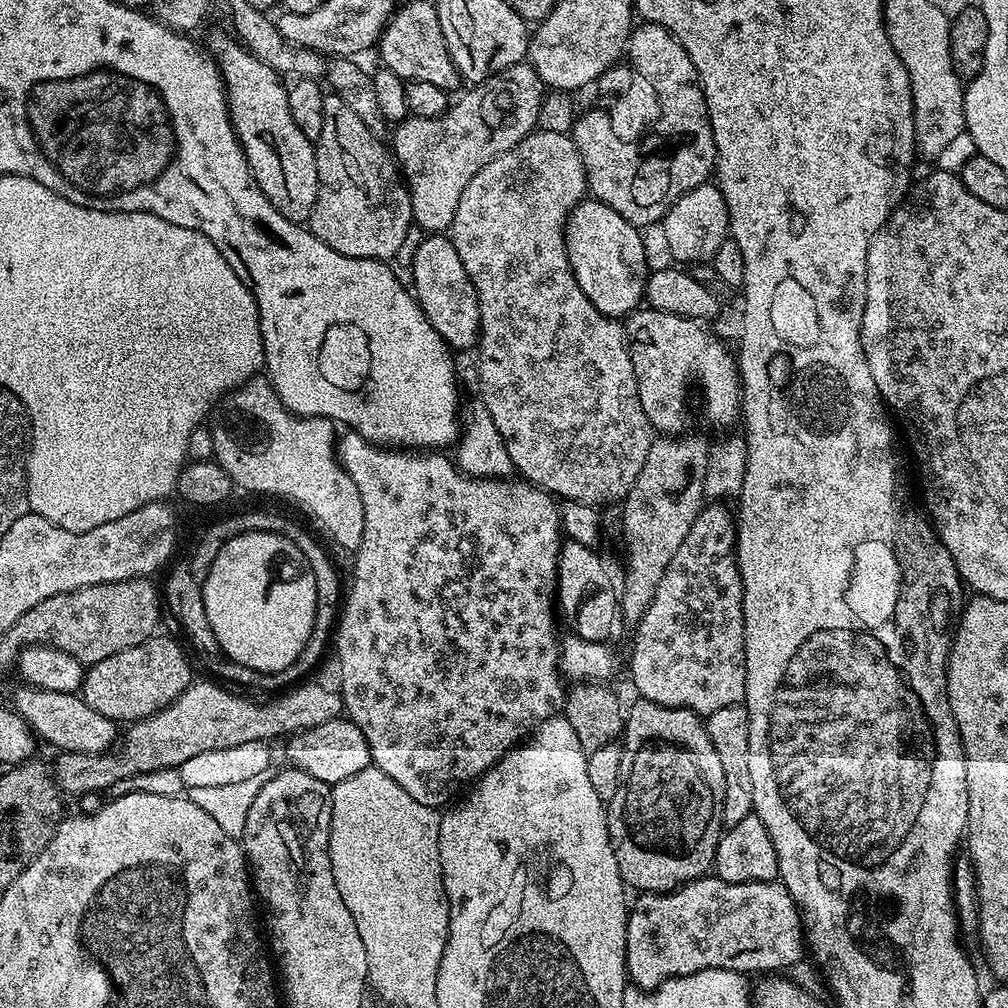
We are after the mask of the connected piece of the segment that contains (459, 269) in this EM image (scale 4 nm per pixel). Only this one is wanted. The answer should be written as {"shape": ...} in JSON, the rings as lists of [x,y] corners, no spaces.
{"shape":[[[428,234],[412,252],[412,284],[420,309],[426,314],[430,326],[447,342],[449,348],[459,350],[477,343],[480,334],[480,307],[474,282],[458,258],[451,239],[444,234]]]}

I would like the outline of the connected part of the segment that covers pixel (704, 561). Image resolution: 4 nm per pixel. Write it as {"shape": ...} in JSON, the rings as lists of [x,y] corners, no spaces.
{"shape":[[[712,502],[700,509],[698,518],[694,526],[690,526],[690,534],[686,534],[686,539],[682,541],[682,546],[670,558],[670,566],[666,566],[666,574],[662,574],[662,582],[654,590],[654,598],[642,614],[640,623],[635,625],[636,637],[632,640],[632,684],[640,691],[639,695],[645,700],[670,706],[671,708],[689,708],[692,712],[697,712],[700,717],[706,718],[714,714],[714,710],[722,710],[722,706],[734,706],[744,699],[746,690],[746,650],[744,649],[744,587],[740,577],[740,569],[736,565],[736,527],[737,517],[720,502]]]}

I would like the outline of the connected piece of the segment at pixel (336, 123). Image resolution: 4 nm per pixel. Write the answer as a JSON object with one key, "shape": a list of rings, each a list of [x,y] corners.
{"shape":[[[334,94],[324,97],[322,134],[314,143],[318,166],[318,194],[310,218],[306,222],[308,231],[314,233],[322,242],[326,242],[330,250],[338,250],[338,254],[346,254],[350,258],[392,262],[399,254],[408,231],[414,228],[411,194],[402,179],[393,153],[386,147],[385,141],[370,134],[370,130],[366,130],[366,125],[359,120],[358,114],[354,114],[354,110],[350,110],[350,106],[346,106],[346,102],[342,102],[342,98]]]}

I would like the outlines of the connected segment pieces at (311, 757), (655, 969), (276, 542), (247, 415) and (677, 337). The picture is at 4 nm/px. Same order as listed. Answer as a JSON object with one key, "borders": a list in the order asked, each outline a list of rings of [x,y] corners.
{"borders":[[[[337,718],[322,722],[322,726],[306,728],[287,737],[289,765],[301,768],[304,772],[314,774],[323,784],[334,785],[366,770],[372,764],[372,755],[366,738],[358,726],[347,718]]],[[[715,874],[700,877],[699,880],[690,880],[687,884],[673,888],[670,892],[645,892],[635,897],[628,913],[628,929],[626,930],[626,976],[632,980],[637,989],[655,990],[667,980],[672,980],[676,976],[689,976],[698,970],[734,970],[745,974],[760,972],[759,974],[780,974],[785,970],[790,970],[800,960],[806,956],[806,933],[804,922],[800,915],[799,908],[796,907],[794,898],[786,890],[786,886],[776,880],[763,880],[762,882],[726,882]]],[[[240,532],[221,546],[202,576],[202,602],[218,646],[236,664],[262,673],[282,671],[296,661],[316,617],[316,579],[298,546],[280,532]]],[[[257,374],[245,384],[237,386],[233,392],[225,392],[216,401],[206,425],[213,438],[212,455],[222,470],[226,470],[237,489],[265,492],[268,496],[285,496],[293,500],[306,515],[313,516],[338,547],[354,550],[360,545],[364,529],[362,498],[358,498],[358,486],[354,486],[350,474],[346,474],[340,465],[340,457],[336,455],[338,432],[335,432],[337,429],[333,421],[324,416],[293,416],[278,398],[272,383]]],[[[641,306],[626,318],[626,331],[628,334],[628,353],[634,366],[634,378],[638,382],[638,398],[642,402],[642,410],[646,410],[646,418],[651,422],[653,429],[660,434],[680,434],[685,431],[684,423],[688,420],[688,387],[695,382],[704,391],[704,412],[708,415],[708,420],[712,424],[717,424],[720,428],[728,428],[735,420],[739,421],[742,416],[742,389],[740,387],[740,366],[737,357],[719,340],[716,336],[708,336],[708,332],[703,323],[695,320],[687,320],[678,314],[666,314],[662,310],[651,306]]]]}

